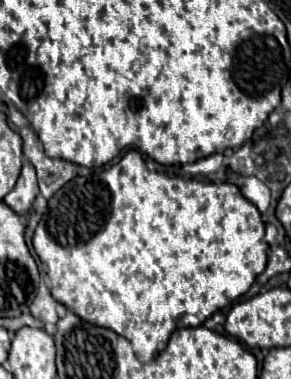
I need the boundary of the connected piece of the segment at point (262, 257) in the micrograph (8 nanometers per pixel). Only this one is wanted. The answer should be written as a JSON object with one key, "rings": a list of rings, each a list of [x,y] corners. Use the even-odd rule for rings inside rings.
{"rings":[[[128,151],[116,165],[104,169],[104,171],[92,171],[88,177],[74,177],[74,181],[68,181],[50,201],[48,209],[42,215],[34,237],[32,237],[34,251],[38,253],[40,261],[48,267],[48,277],[50,277],[50,293],[54,299],[58,299],[66,309],[76,313],[80,319],[96,325],[96,327],[106,327],[112,329],[114,333],[126,337],[134,351],[136,357],[142,363],[152,363],[168,345],[170,335],[176,329],[182,327],[198,327],[204,325],[204,321],[230,305],[234,299],[244,295],[254,279],[264,271],[266,259],[268,259],[268,245],[264,243],[264,223],[260,219],[260,211],[240,193],[240,189],[232,183],[202,183],[202,181],[184,181],[182,177],[166,177],[160,173],[152,173],[146,169],[144,159],[140,157],[138,151]]]}

